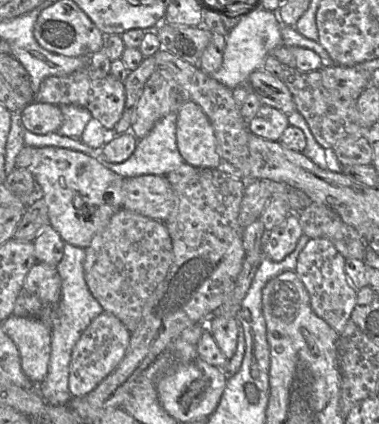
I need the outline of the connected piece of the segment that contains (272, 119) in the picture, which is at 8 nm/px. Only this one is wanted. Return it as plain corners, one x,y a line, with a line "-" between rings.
263,104
255,116
248,120
248,129
251,133
271,141
279,141
289,125
288,115

